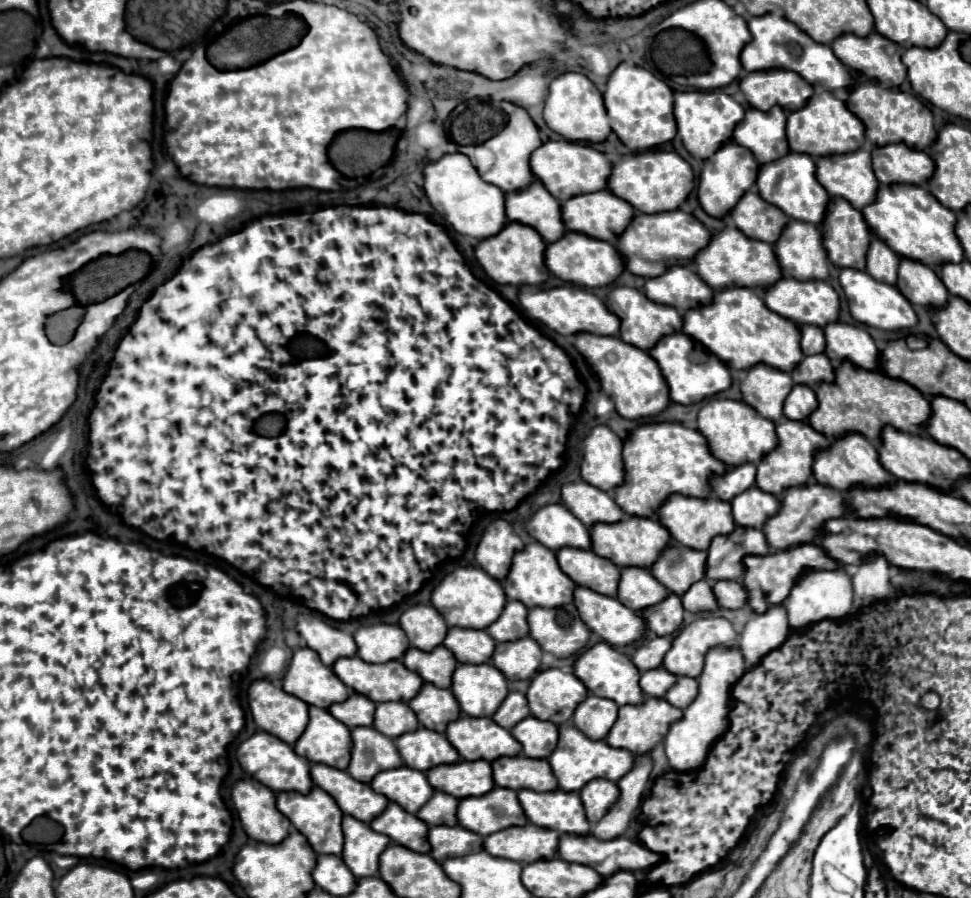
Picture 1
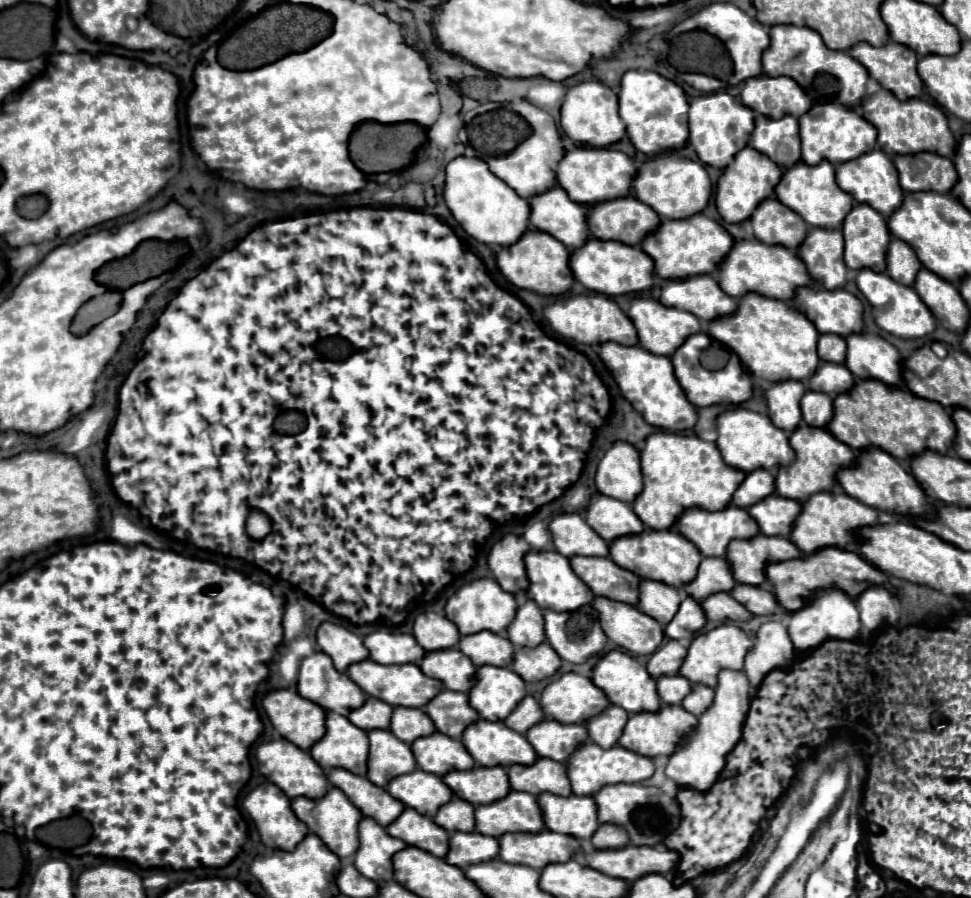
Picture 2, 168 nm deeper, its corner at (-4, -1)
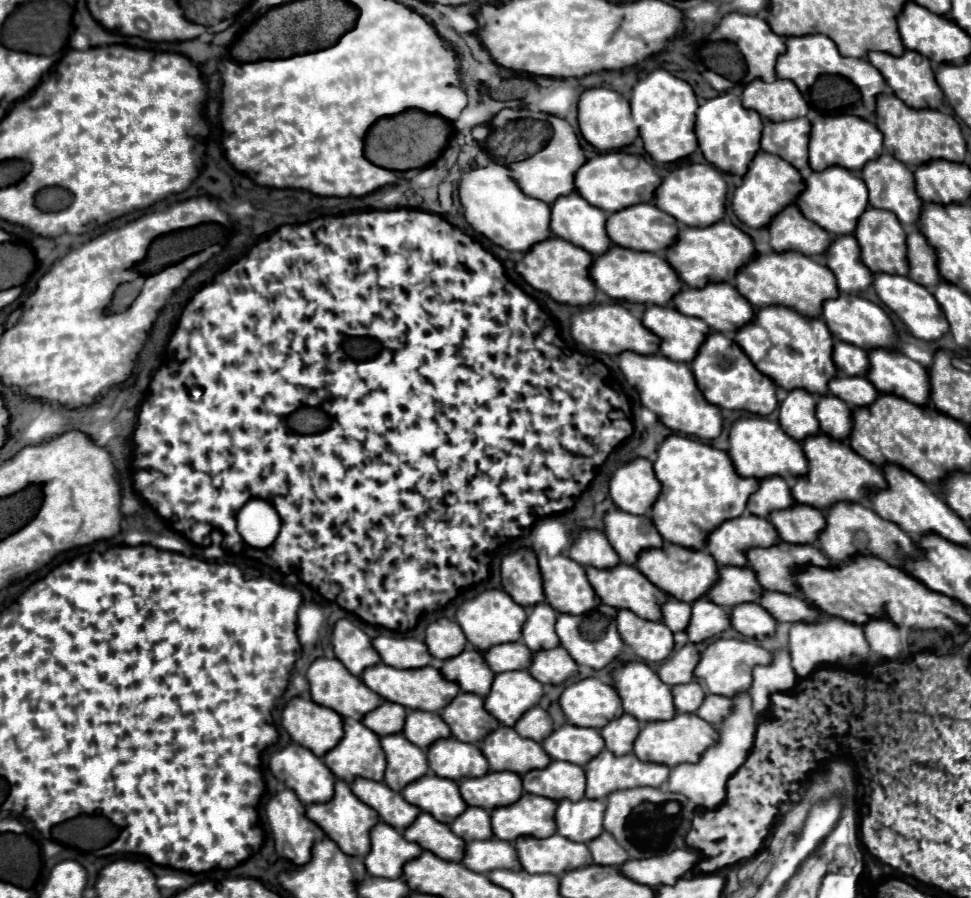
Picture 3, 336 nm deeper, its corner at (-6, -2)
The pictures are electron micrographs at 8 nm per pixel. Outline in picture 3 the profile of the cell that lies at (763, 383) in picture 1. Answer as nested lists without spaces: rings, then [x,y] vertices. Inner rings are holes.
[[[800,388],[790,390],[786,400],[780,404],[778,420],[782,430],[798,442],[804,440],[804,436],[812,436],[812,432],[818,432],[814,408],[816,408],[816,396]]]

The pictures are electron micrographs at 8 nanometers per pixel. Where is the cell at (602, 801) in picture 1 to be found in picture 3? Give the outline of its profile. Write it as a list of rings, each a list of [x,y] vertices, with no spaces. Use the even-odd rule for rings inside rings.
[[[630,788],[630,790],[616,790],[606,798],[606,812],[604,812],[604,830],[608,830],[618,844],[630,854],[630,858],[644,858],[644,856],[658,856],[672,852],[676,848],[684,848],[684,834],[690,830],[690,822],[694,816],[694,804],[674,792],[662,792],[660,788]],[[676,800],[682,806],[682,814],[668,816],[664,812],[666,802]]]

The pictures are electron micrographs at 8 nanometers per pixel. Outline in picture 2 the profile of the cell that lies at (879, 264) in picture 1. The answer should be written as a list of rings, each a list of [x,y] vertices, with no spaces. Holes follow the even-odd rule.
[[[892,239],[886,263],[888,263],[888,275],[902,285],[914,285],[914,279],[922,269],[922,263],[916,257],[914,249],[902,239]]]

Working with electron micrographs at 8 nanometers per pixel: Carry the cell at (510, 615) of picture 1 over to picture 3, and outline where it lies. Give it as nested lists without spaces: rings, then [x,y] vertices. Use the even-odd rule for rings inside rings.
[[[538,602],[536,606],[532,606],[532,610],[522,626],[522,642],[532,652],[538,652],[542,648],[556,648],[558,640],[556,640],[554,628],[552,628],[554,622],[556,622],[556,612],[552,612],[552,608],[548,608],[548,604]]]

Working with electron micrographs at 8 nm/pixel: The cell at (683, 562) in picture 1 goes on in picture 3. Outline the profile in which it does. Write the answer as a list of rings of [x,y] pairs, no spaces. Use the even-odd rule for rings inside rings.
[[[722,566],[718,568],[716,584],[706,592],[706,598],[718,606],[754,602],[760,598],[760,584],[756,584],[756,576],[746,566]]]

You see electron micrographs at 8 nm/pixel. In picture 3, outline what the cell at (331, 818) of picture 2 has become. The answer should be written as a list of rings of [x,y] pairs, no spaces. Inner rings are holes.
[[[344,780],[336,782],[336,792],[334,792],[334,798],[330,802],[306,806],[306,816],[314,824],[318,824],[324,830],[324,834],[340,846],[340,850],[344,854],[364,858],[370,852],[370,828],[378,822],[378,814],[376,814],[376,810],[372,810],[364,802],[360,802],[352,794],[350,786]]]

